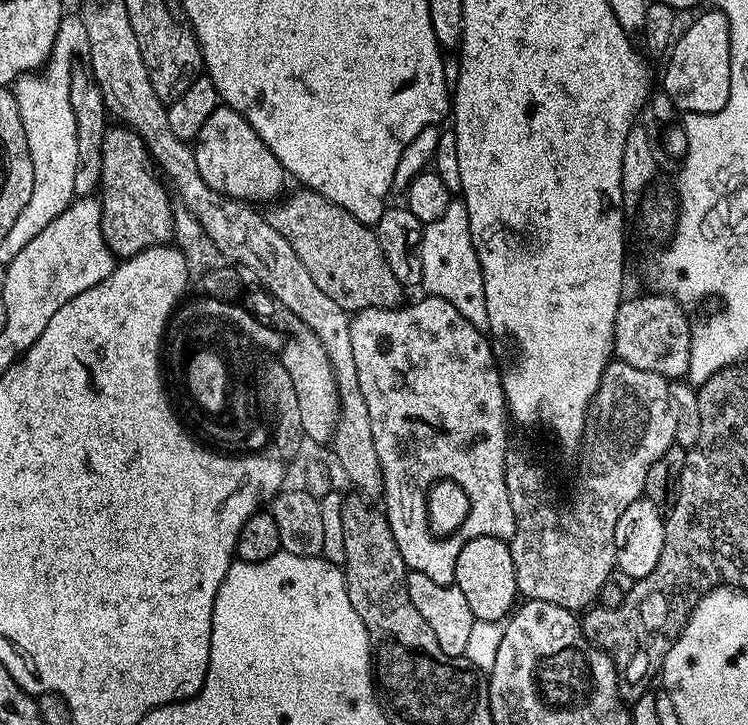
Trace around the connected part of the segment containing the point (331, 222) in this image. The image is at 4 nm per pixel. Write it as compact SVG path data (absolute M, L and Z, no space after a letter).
M305 187L299 191L289 191L279 202L273 203L266 218L270 226L290 242L294 254L298 254L298 262L306 266L318 290L322 290L326 298L338 302L349 314L364 308L397 307L405 299L406 289L394 278L382 254L382 246L378 246L375 231L322 194Z

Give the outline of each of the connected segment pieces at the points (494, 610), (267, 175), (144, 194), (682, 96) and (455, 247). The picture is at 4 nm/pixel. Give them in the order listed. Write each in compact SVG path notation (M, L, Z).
M489 536L471 539L459 551L453 583L462 590L476 620L503 621L513 611L519 597L517 575L514 574L513 554L509 543Z
M217 106L196 136L194 151L198 174L202 174L206 186L230 200L272 202L285 191L286 173L283 166L278 158L274 158L270 146L266 146L266 142L258 138L254 126L250 126L250 122L246 122L246 118L238 114L238 110Z
M112 126L102 142L102 178L98 189L100 229L113 256L137 256L156 244L168 244L173 239L173 209L166 206L170 199L166 190L158 190L144 174L144 160L148 148L137 132L127 126Z
M710 8L700 15L681 36L673 43L669 51L668 64L664 72L662 90L673 102L674 108L682 114L687 113L717 113L729 101L730 90L730 44L729 22L720 11Z
M452 198L444 212L424 224L424 233L420 239L420 265L420 284L427 295L450 302L450 306L454 306L454 310L458 310L458 314L462 314L466 322L481 330L487 329L486 290L482 266L478 262L478 254L470 238L470 218L463 199Z

